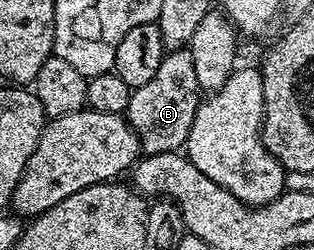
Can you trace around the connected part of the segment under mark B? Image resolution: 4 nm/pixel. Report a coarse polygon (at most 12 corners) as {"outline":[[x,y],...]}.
{"outline":[[189,49],[129,95],[142,151],[180,151],[203,91]]}

